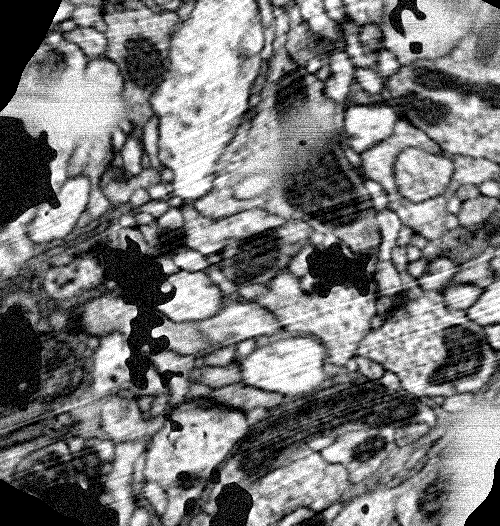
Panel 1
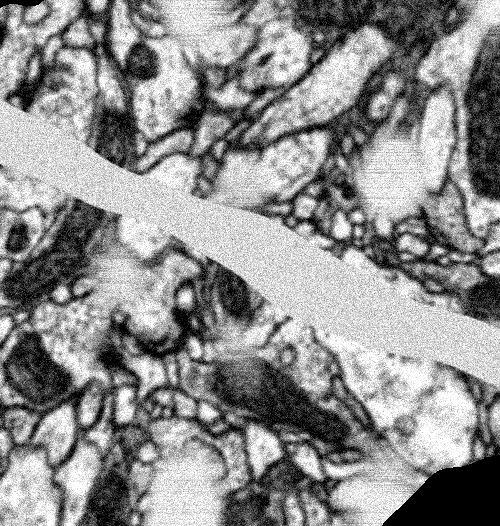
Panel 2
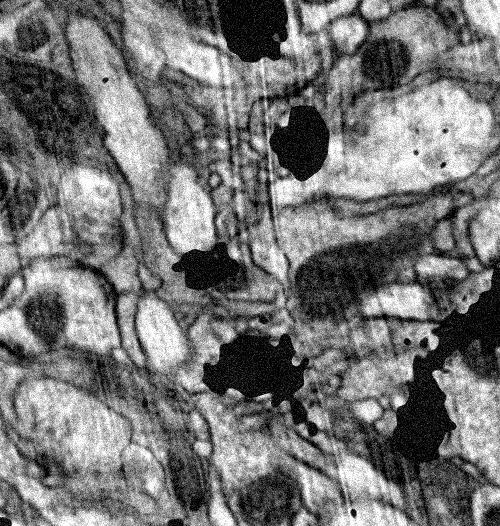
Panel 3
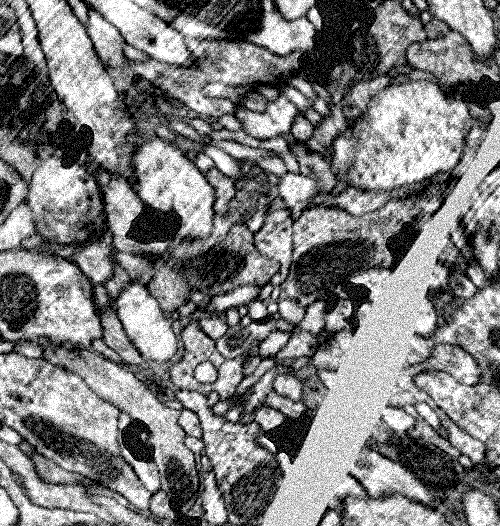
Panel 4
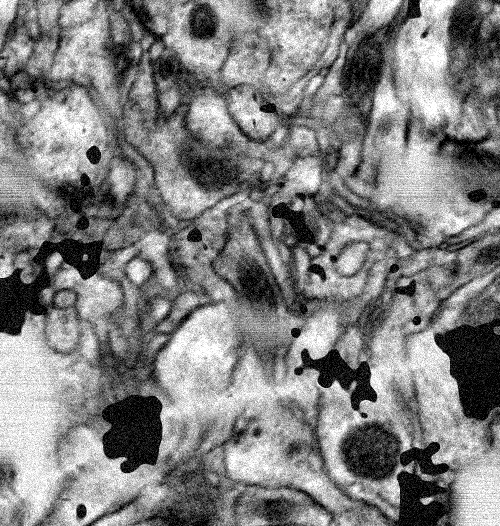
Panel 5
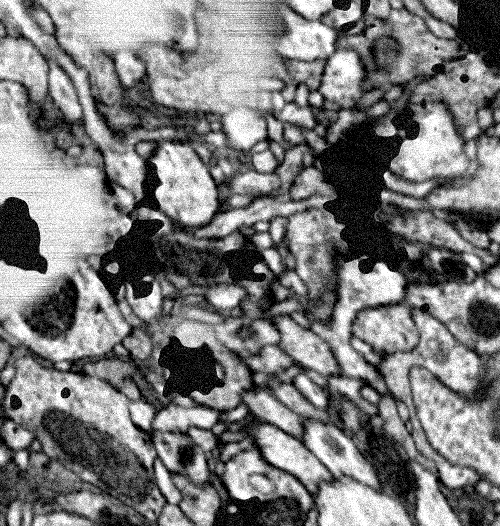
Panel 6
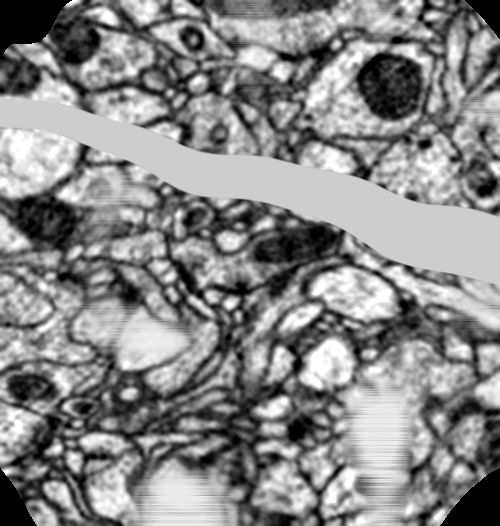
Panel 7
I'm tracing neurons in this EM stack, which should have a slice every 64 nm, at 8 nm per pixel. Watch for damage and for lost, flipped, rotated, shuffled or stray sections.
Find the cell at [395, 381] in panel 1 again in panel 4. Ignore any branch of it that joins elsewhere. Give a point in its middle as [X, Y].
[195, 445]

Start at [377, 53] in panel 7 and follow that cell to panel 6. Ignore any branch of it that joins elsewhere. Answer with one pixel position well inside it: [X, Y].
[67, 312]

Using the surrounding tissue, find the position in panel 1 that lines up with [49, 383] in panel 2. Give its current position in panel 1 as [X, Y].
[463, 342]

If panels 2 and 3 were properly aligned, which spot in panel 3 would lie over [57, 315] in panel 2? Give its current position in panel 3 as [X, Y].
[222, 453]

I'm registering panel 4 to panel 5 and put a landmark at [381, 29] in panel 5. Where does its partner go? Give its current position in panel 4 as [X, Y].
[454, 497]

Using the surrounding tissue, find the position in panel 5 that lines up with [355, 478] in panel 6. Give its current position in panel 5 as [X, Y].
[395, 102]

